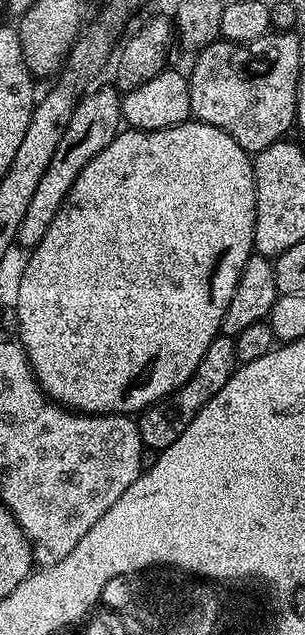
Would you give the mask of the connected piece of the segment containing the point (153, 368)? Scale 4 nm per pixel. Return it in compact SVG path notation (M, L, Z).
M187 121L178 123L174 127L166 127L162 131L135 131L133 129L123 129L118 136L113 139L108 146L100 149L84 169L80 169L80 177L72 185L72 189L66 194L66 199L62 202L62 208L56 213L52 225L48 225L48 233L44 233L41 241L29 252L30 260L26 263L26 268L22 271L22 276L18 279L18 335L22 350L25 351L27 359L30 360L30 368L34 370L34 377L39 387L46 392L53 402L69 409L74 413L83 415L128 415L141 413L147 407L171 395L177 387L184 385L196 373L196 365L208 353L208 345L220 334L222 329L222 318L228 309L228 301L232 301L232 293L240 281L240 273L244 265L249 261L250 256L255 254L254 250L254 218L256 217L256 193L254 192L254 164L251 156L243 149L239 143L228 133L216 129L207 123L197 121Z

